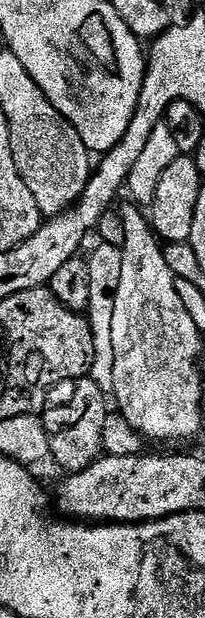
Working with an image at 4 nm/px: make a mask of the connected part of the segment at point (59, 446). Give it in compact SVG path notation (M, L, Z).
M93 376L76 379L69 402L63 403L62 406L50 405L43 414L45 434L49 438L49 458L57 461L69 474L78 474L87 469L103 454L101 445L107 407L105 394L97 382L100 381Z

